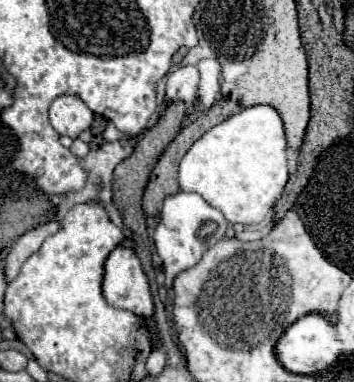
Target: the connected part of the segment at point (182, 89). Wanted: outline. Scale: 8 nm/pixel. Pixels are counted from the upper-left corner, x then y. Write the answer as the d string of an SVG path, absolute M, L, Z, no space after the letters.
M186 65L176 71L170 71L166 77L166 101L184 101L190 103L198 93L200 73L196 65Z

